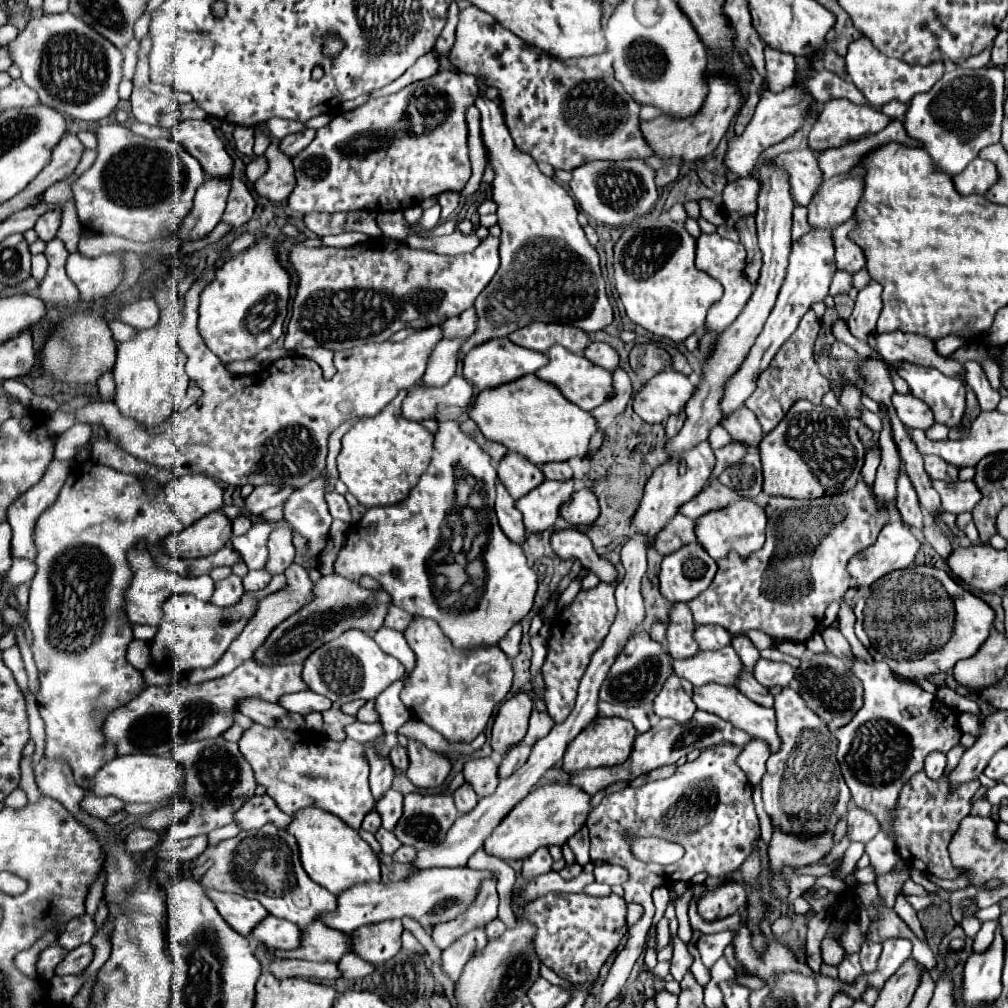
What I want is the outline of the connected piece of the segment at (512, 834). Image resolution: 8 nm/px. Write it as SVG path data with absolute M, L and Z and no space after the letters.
M569 783L539 785L533 789L533 793L521 799L497 825L497 829L485 841L485 851L501 859L525 859L539 847L563 845L585 825L591 809L591 795L585 793L581 787Z

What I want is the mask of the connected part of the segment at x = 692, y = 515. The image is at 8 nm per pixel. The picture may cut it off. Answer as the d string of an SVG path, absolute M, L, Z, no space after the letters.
M713 479L711 483L705 485L705 489L701 489L699 495L695 495L691 501L683 503L679 513L689 519L697 519L701 513L707 513L713 509L723 509L725 505L733 503L735 499L741 499L741 497Z

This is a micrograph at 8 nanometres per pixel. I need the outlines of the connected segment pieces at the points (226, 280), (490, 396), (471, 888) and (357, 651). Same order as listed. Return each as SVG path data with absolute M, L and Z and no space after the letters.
M265 235L255 245L247 247L239 255L227 259L215 273L215 279L203 289L199 303L199 333L205 339L205 345L221 357L223 363L235 359L249 359L255 353L267 349L283 335L283 321L287 317L291 275L277 261L277 239Z
M525 375L495 389L483 389L471 403L467 415L487 439L505 445L509 451L521 453L537 465L585 457L589 453L589 439L597 433L595 417L591 413L569 403L557 387L535 375Z
M467 867L457 869L423 869L405 881L397 883L357 883L337 895L337 909L323 913L321 921L331 929L341 929L343 933L351 933L361 925L371 925L387 919L401 919L403 915L413 917L423 927L439 925L457 917L457 913L469 907L473 901L473 893L477 893L477 885L483 877L495 877L489 871L471 871Z
M345 631L341 637L315 649L303 663L303 679L315 693L321 693L333 701L333 705L345 705L355 699L375 699L385 687L401 679L403 665L383 653L371 635L363 631Z

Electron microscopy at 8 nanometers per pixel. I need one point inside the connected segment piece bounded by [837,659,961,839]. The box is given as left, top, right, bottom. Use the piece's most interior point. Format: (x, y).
(887, 741)

